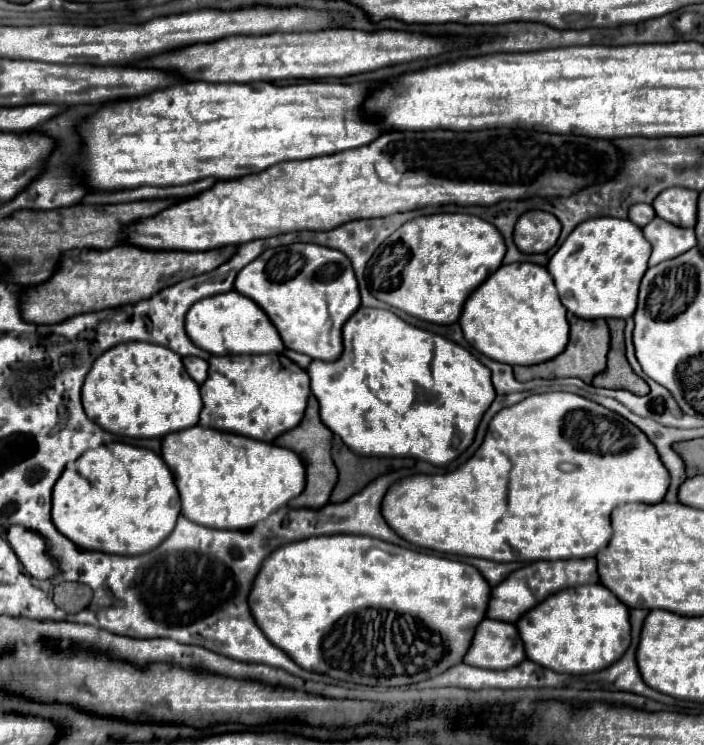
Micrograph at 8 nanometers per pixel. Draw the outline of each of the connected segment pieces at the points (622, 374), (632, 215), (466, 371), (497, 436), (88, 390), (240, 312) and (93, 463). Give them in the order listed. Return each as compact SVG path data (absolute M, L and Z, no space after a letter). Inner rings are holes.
M607 320L609 330L611 330L611 350L609 350L609 358L607 358L607 368L603 372L599 372L593 378L593 386L599 388L623 388L629 390L633 394L647 394L649 386L645 384L643 378L639 378L627 358L625 358L625 320Z
M635 204L635 206L631 206L631 210L629 210L629 220L631 220L633 224L637 224L639 228L647 226L653 218L655 218L655 210L653 210L651 204Z
M359 308L345 322L343 344L345 344L345 350L343 350L339 360L335 360L335 362L311 360L311 364L307 366L307 374L311 378L311 392L319 400L319 406L321 406L321 420L355 454L359 454L359 456L381 456L381 458L415 458L415 460L431 462L433 466L447 466L451 460L455 460L473 442L475 430L477 430L483 414L487 412L487 408L491 406L491 402L495 398L495 390L493 390L493 384L491 384L489 368L485 368L469 350L465 350L463 346L459 346L459 344L455 344L455 342L451 342L451 340L447 340L439 334L431 334L427 330L415 328L415 326L403 322L391 310L381 310L381 308Z
M547 392L547 394L535 394L525 398L523 402L503 408L495 418L491 420L485 440L481 448L457 470L447 472L447 474L415 474L409 478L403 478L399 486L391 488L391 494L383 500L383 516L387 522L391 522L391 528L405 538L407 542L429 548L435 552L443 554L457 554L457 556L475 556L475 558L485 558L493 562L537 562L539 560L556 561L577 558L591 558L597 556L601 550L611 540L611 512L625 502L643 502L643 504L659 504L665 500L669 486L669 474L663 462L659 460L659 452L655 446L649 442L647 434L643 434L635 424L631 424L627 418L619 416L617 412L591 402L587 398L581 398L571 392Z
M145 342L119 344L103 352L93 362L93 368L85 378L81 400L83 400L85 414L91 422L99 424L107 432L113 432L117 436L129 436L129 438L163 438L169 432L191 428L199 422L199 412L201 412L199 386L183 370L181 356L173 354L173 350L165 346L145 344Z
M235 290L225 294L215 294L195 302L185 316L185 330L195 346L215 356L279 354L285 350L281 336L271 324L271 320L267 318L267 314L263 314L263 310L259 310L259 306L251 302L251 298L243 298L243 294Z
M123 442L103 444L85 452L75 462L69 462L53 488L53 524L55 528L85 550L99 550L107 554L139 556L155 550L175 528L181 514L179 492L167 464L159 454L147 448L135 448Z

